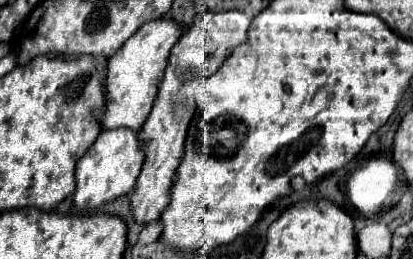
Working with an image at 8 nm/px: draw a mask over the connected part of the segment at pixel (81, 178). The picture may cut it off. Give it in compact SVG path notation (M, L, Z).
M115 128L103 130L95 144L85 152L83 158L77 162L77 190L73 194L77 208L97 208L109 200L115 200L135 188L137 176L145 162L143 142L139 140L139 130L129 128Z

